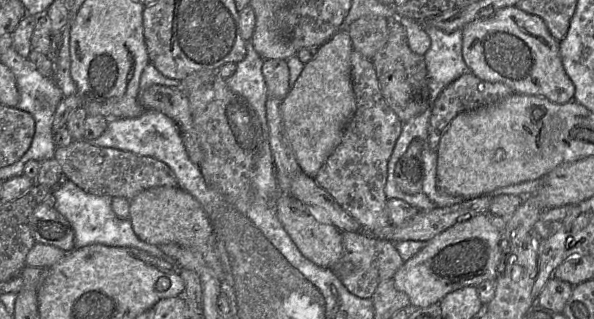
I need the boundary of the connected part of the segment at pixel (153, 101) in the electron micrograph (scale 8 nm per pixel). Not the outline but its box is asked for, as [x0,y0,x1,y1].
[134,85,203,166]

